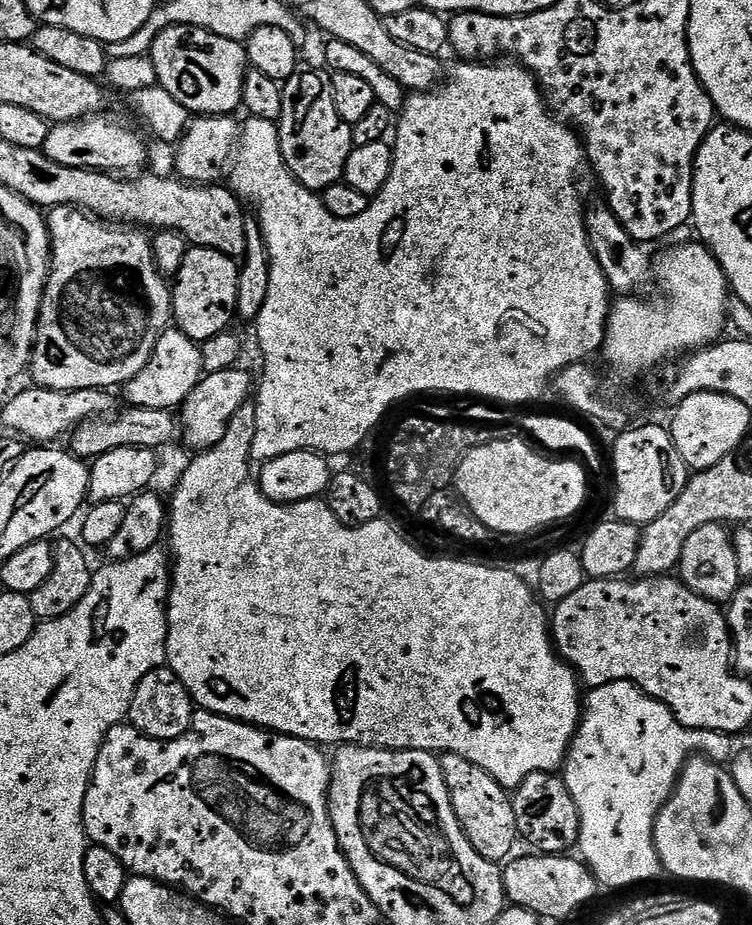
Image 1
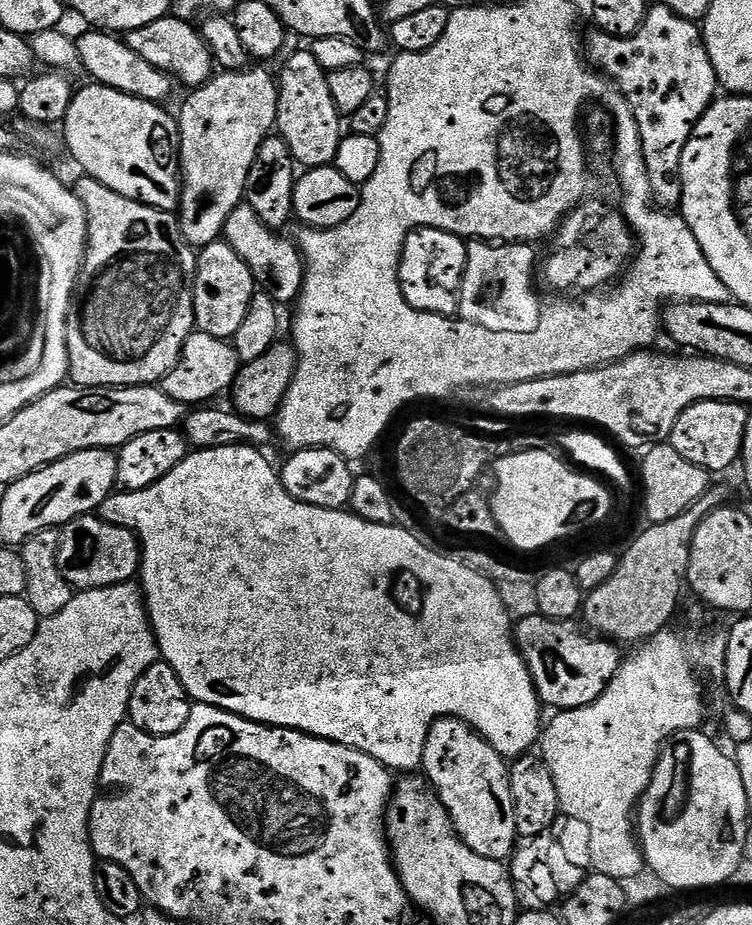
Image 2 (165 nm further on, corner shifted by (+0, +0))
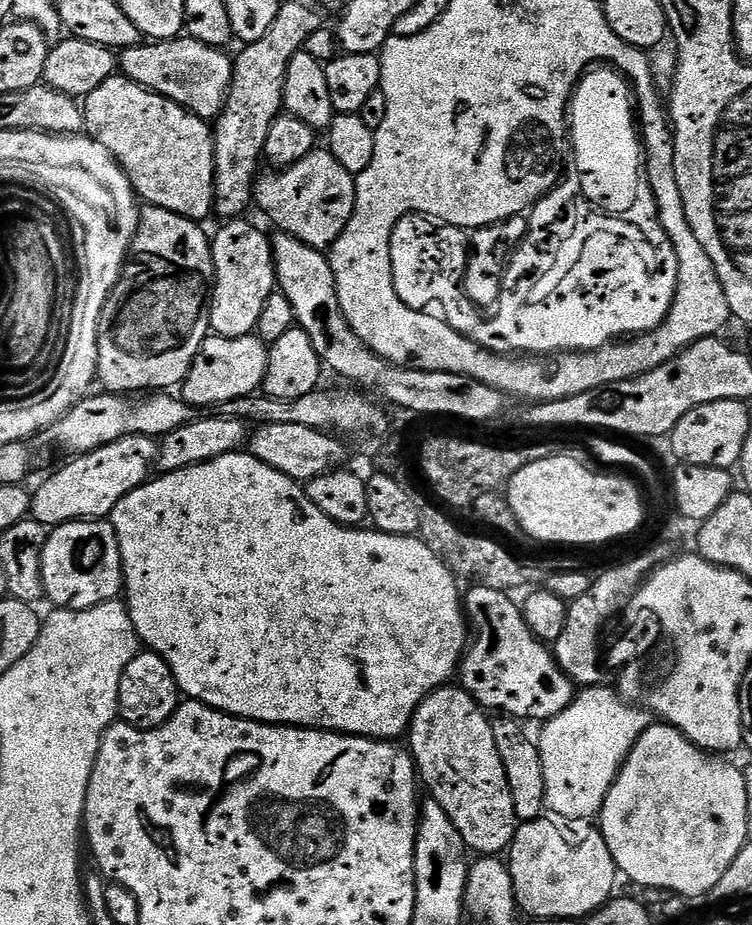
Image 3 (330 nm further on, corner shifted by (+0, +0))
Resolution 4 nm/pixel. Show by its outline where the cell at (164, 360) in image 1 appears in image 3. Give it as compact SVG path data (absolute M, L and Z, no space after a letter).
M255 334L242 338L208 335L198 350L198 358L190 366L190 374L186 374L182 399L193 409L212 410L215 404L223 406L231 400L259 393L268 369L268 350L269 345Z

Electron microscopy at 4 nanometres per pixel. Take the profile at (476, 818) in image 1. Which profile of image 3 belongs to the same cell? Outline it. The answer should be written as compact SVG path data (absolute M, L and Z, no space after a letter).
M445 686L436 688L424 699L412 716L411 725L406 733L407 747L416 761L419 779L428 787L427 795L450 814L450 822L462 834L464 845L473 853L484 858L492 858L503 853L511 844L518 821L514 814L514 798L510 798L510 782L506 782L506 770L502 766L502 758L498 758L498 746L494 746L494 730L492 720L485 709L476 703L470 693L463 687Z

